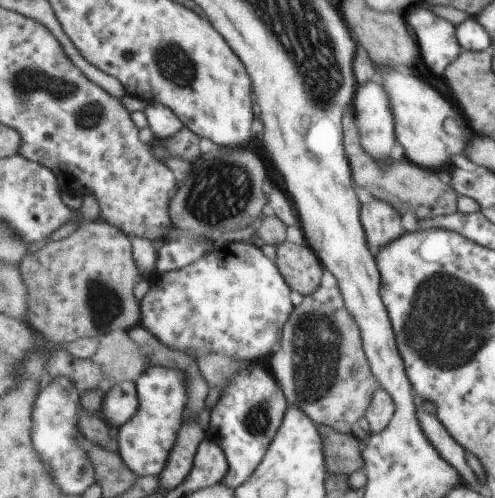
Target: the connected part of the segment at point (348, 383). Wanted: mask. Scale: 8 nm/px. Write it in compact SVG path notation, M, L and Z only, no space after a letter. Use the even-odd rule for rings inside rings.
M319 287L319 290L316 290L313 294L304 296L302 303L294 308L294 313L291 315L291 322L287 322L287 330L285 330L285 334L283 334L283 350L281 350L281 347L275 350L271 354L271 357L268 358L267 365L271 373L278 380L278 383L282 386L283 392L286 394L288 400L289 408L301 408L301 410L310 415L319 426L331 427L346 435L358 433L357 422L359 422L359 418L363 416L363 412L366 412L367 408L369 408L370 400L371 397L374 396L374 392L380 388L380 384L373 378L367 366L366 358L361 348L358 322L350 313L350 310L347 310L346 302L340 288L327 290L327 288Z

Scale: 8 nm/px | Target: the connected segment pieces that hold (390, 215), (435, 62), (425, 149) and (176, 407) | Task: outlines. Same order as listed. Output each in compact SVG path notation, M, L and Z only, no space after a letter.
M379 199L362 206L362 226L367 228L367 238L371 238L374 255L406 232L401 228L399 213L387 202Z
M417 3L401 16L406 18L411 30L414 30L419 58L433 74L441 75L446 66L457 59L461 52L455 28L445 19L434 15L427 6Z
M375 65L376 81L380 82L382 90L388 96L388 107L392 114L394 134L398 137L400 155L418 167L424 167L435 172L439 168L448 168L449 156L459 156L463 152L463 138L469 134L465 128L465 118L457 110L453 110L431 86L421 82L411 73L401 71L401 68L387 68L385 65Z
M161 367L161 370L145 370L136 386L140 407L138 413L126 422L118 433L118 451L124 463L139 477L156 476L166 468L170 452L178 440L178 430L187 412L186 375L179 369Z

